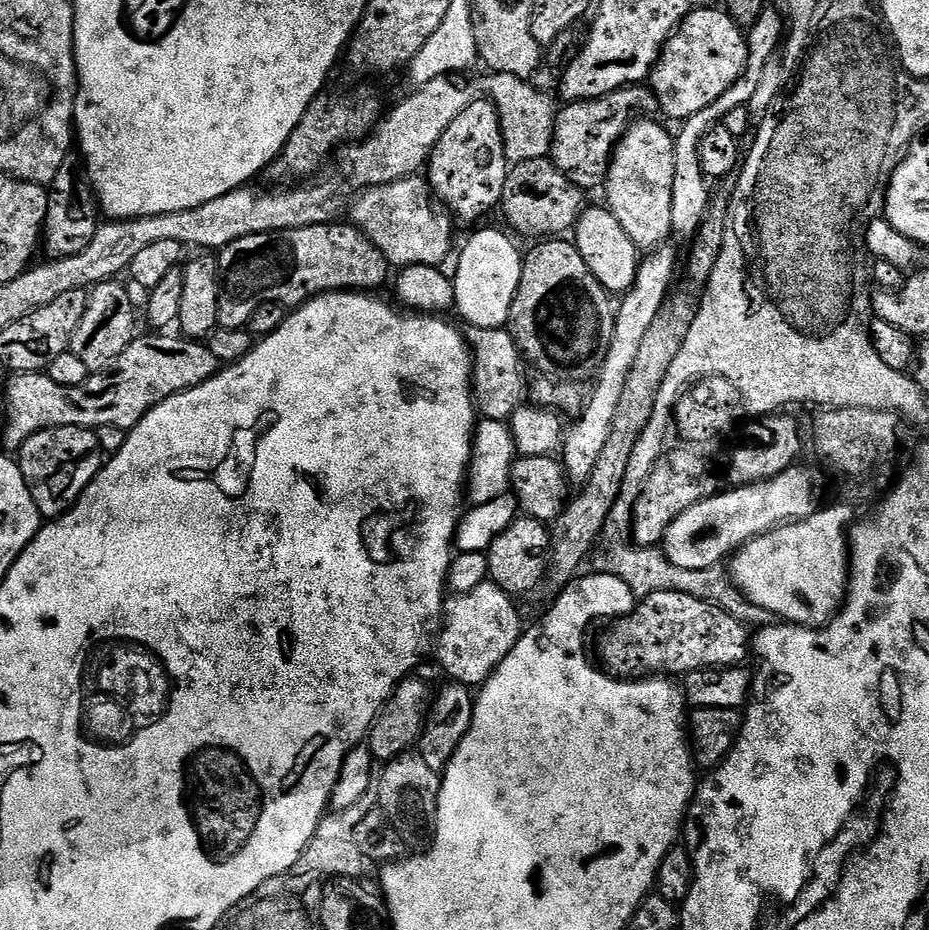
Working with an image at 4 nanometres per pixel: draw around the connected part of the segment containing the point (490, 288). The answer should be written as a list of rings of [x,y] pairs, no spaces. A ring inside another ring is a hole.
[[[484,228],[481,232],[476,232],[472,237],[469,238],[468,241],[464,244],[464,249],[460,252],[460,261],[456,264],[456,274],[454,273],[454,283],[456,287],[456,300],[455,300],[455,311],[460,311],[460,316],[465,320],[465,325],[474,327],[474,328],[502,328],[505,327],[508,323],[508,319],[510,318],[510,306],[514,302],[514,298],[516,297],[516,291],[518,290],[518,286],[520,285],[520,279],[522,278],[522,266],[524,265],[522,259],[522,252],[519,252],[516,249],[516,244],[511,240],[510,237],[507,236],[509,233],[507,231],[499,232],[496,228]]]

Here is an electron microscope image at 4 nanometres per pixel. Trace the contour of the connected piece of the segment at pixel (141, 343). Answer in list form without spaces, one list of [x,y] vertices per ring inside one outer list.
[[[137,335],[109,368],[105,368],[103,372],[91,373],[86,382],[82,382],[82,386],[58,386],[58,382],[54,382],[44,372],[15,373],[4,392],[4,444],[12,448],[8,450],[19,450],[31,436],[47,428],[74,426],[95,430],[102,426],[118,426],[130,429],[154,406],[158,406],[174,394],[206,382],[222,367],[220,359],[208,349],[207,343],[197,342],[192,338],[181,338],[179,335],[152,335],[156,336]]]

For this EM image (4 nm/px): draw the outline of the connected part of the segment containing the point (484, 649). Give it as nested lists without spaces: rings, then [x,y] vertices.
[[[485,582],[474,587],[474,590],[470,590],[468,593],[462,593],[460,595],[452,594],[447,597],[444,601],[444,607],[442,609],[442,621],[444,625],[440,628],[440,637],[436,640],[436,660],[440,663],[442,671],[448,675],[449,681],[458,684],[467,684],[469,686],[483,686],[487,680],[494,674],[494,670],[499,664],[503,662],[505,658],[510,654],[510,650],[514,650],[514,646],[519,642],[522,635],[522,627],[520,628],[520,612],[515,608],[513,597],[509,596],[508,593],[503,592],[502,589],[491,582]]]

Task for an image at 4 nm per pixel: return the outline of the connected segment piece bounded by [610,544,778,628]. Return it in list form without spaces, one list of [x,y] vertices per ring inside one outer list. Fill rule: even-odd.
[[[620,544],[613,546],[610,571],[622,578],[638,598],[649,596],[655,592],[690,594],[691,597],[698,598],[700,601],[706,601],[708,604],[715,604],[715,606],[725,609],[731,617],[750,628],[761,628],[777,623],[778,618],[772,611],[765,610],[762,606],[756,606],[740,592],[739,588],[732,583],[727,569],[723,565],[707,567],[706,570],[682,570],[682,566],[674,566],[674,562],[670,562],[666,558],[663,547],[630,546]]]

